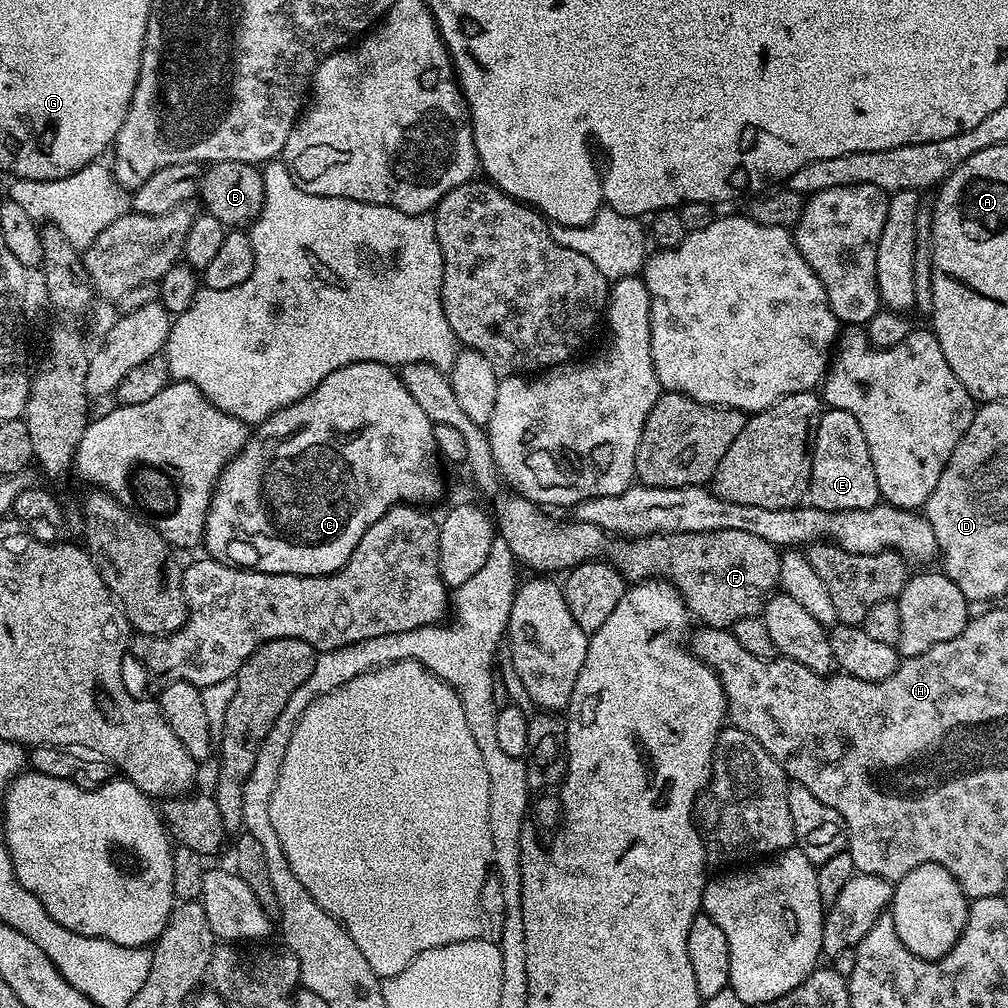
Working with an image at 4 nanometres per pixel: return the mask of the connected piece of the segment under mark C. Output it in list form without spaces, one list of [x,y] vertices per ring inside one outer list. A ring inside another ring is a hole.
[[[358,362],[350,366],[342,366],[334,370],[334,374],[326,374],[322,382],[310,394],[306,394],[296,404],[278,410],[261,424],[255,425],[249,435],[246,446],[226,467],[216,483],[216,489],[210,502],[210,510],[204,527],[203,547],[208,547],[207,555],[213,560],[220,560],[224,564],[231,564],[234,568],[250,568],[253,572],[269,572],[270,574],[294,574],[295,576],[329,576],[336,572],[350,558],[354,546],[390,510],[395,504],[411,504],[413,506],[429,506],[444,492],[444,480],[440,477],[441,461],[438,459],[433,422],[414,402],[410,390],[406,390],[403,379],[398,375],[395,367],[378,362]]]

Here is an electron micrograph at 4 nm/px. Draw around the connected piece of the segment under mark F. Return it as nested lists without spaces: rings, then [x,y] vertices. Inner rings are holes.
[[[496,471],[496,496],[488,497],[488,492],[479,492],[479,497],[489,504],[494,517],[499,539],[506,542],[513,559],[538,571],[538,574],[554,574],[552,572],[571,571],[588,560],[610,556],[611,563],[616,565],[624,578],[631,583],[659,578],[673,584],[684,599],[689,613],[700,619],[701,625],[709,628],[731,629],[734,622],[745,620],[747,616],[760,616],[769,596],[777,591],[780,582],[780,557],[777,545],[766,542],[766,538],[758,538],[758,534],[746,534],[746,530],[718,530],[717,532],[656,532],[653,536],[612,539],[593,523],[582,523],[577,520],[556,522],[546,516],[539,505],[526,499],[511,489],[500,472]]]

